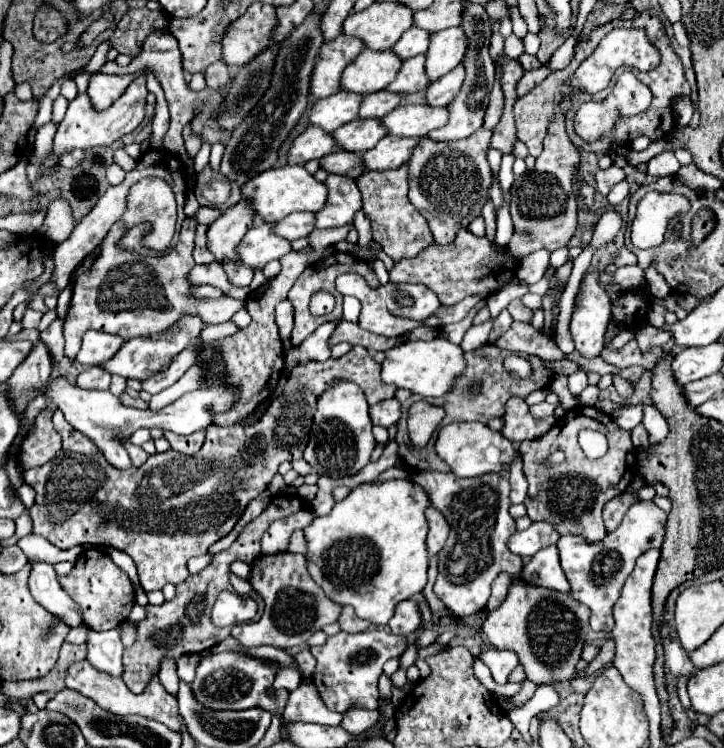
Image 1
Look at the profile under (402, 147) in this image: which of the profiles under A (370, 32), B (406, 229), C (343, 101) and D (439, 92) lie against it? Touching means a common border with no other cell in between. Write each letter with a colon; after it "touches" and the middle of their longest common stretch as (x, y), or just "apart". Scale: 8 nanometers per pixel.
A: apart
B: touches (387, 169)
C: apart
D: apart

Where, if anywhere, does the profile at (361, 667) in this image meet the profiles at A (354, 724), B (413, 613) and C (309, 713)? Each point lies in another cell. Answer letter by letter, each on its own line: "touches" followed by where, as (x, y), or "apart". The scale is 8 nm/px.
A: touches (361, 707)
B: touches (397, 634)
C: touches (322, 700)

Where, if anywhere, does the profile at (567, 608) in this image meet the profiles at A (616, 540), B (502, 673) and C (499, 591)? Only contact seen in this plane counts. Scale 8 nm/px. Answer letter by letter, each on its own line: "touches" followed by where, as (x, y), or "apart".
A: touches (585, 606)
B: touches (510, 651)
C: touches (504, 598)

